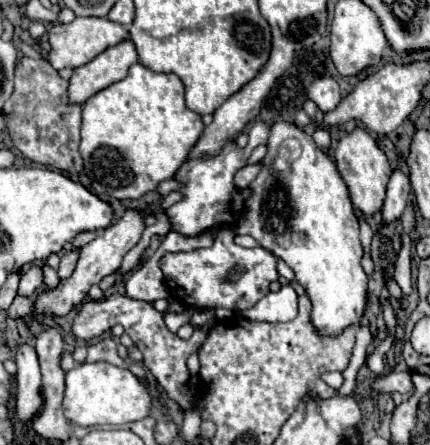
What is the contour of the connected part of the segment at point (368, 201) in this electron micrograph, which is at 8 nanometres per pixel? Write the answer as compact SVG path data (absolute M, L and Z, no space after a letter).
M354 128L354 132L350 132L348 136L344 136L338 142L338 146L334 150L334 158L336 158L338 172L342 174L346 186L350 190L354 208L360 210L364 216L374 216L376 212L380 212L380 208L384 204L384 196L386 196L386 184L388 184L392 170L390 170L386 154L380 150L376 140L370 138L370 134L366 130Z

